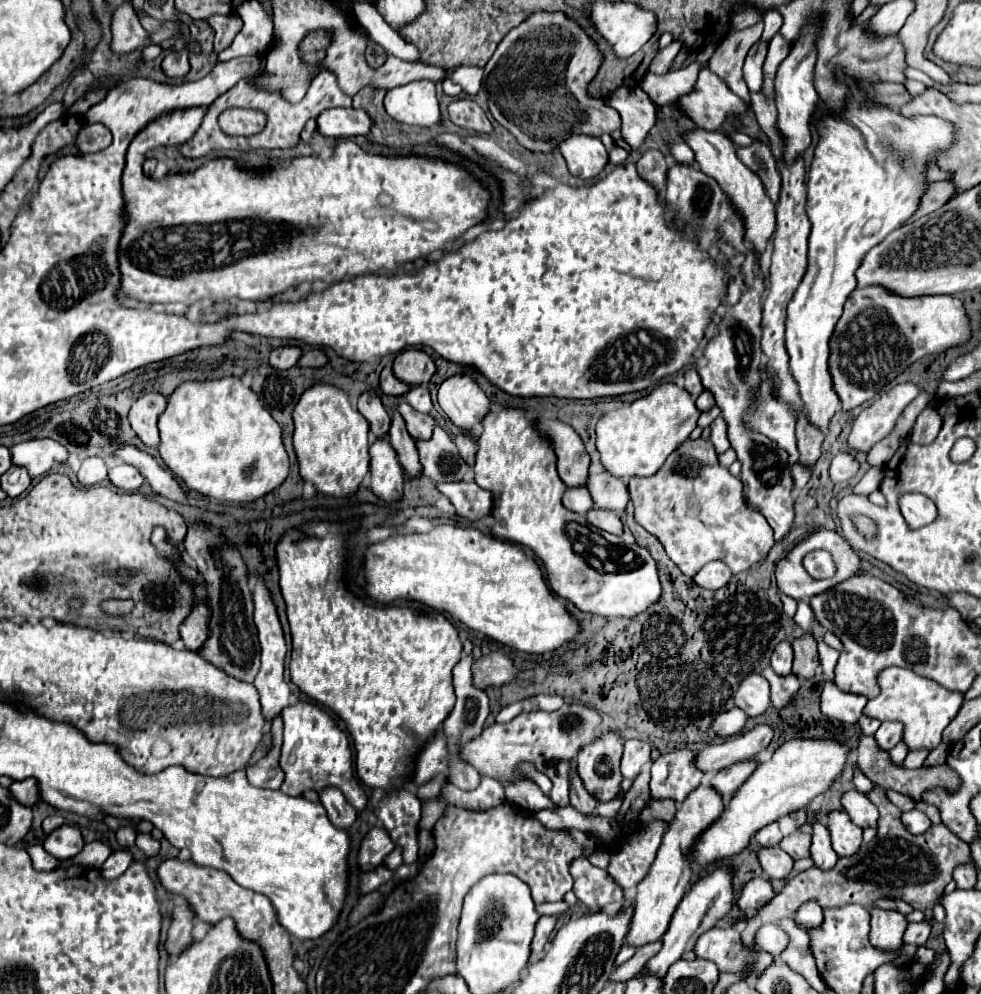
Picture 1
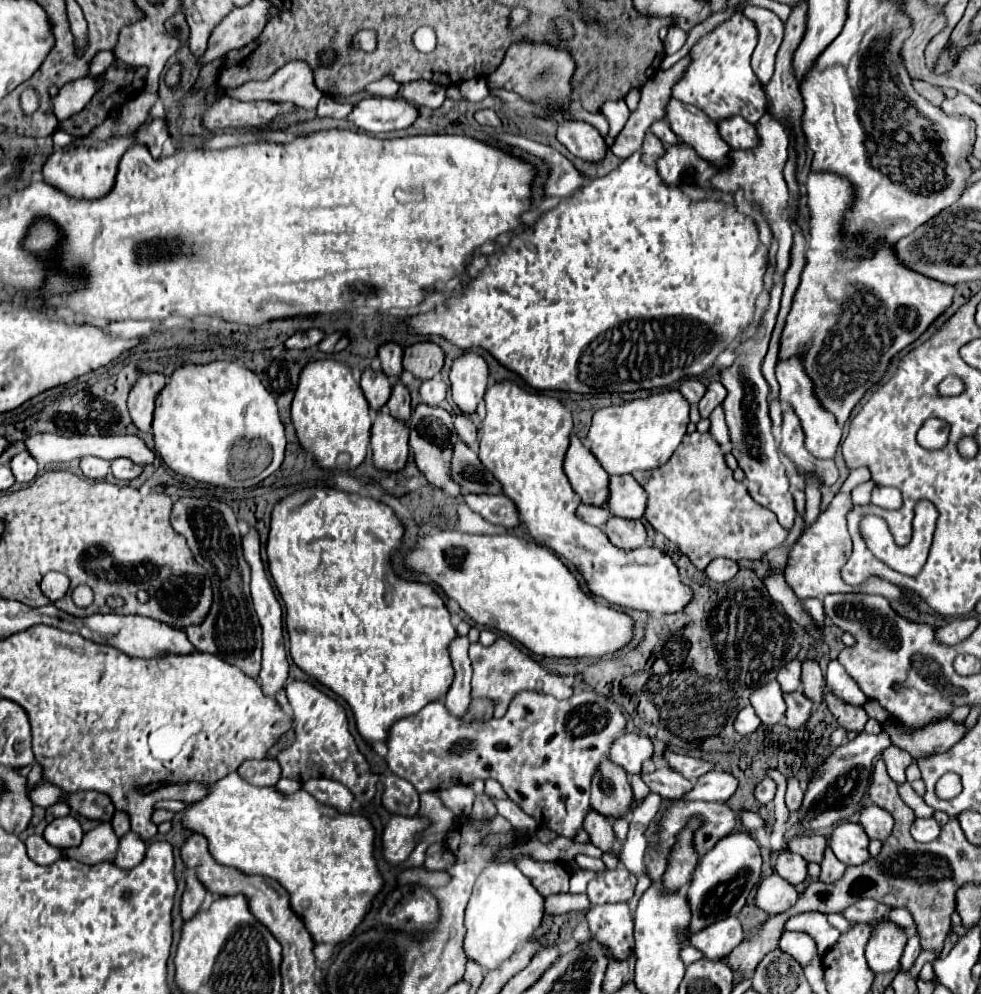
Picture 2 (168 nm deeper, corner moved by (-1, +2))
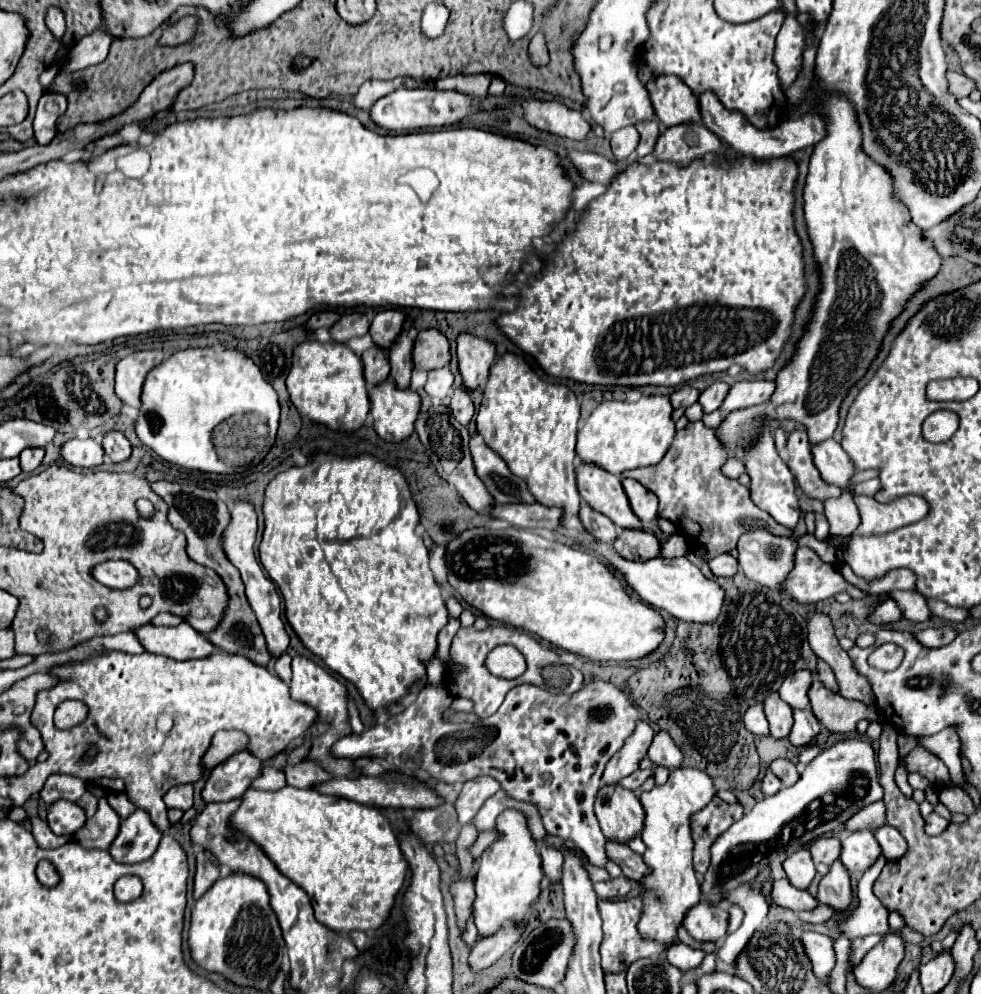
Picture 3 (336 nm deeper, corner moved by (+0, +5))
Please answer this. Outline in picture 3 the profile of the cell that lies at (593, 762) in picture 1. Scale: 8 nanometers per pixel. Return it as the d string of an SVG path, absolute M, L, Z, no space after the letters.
M602 786L596 796L596 818L610 842L628 844L644 826L644 810L638 796L622 786Z

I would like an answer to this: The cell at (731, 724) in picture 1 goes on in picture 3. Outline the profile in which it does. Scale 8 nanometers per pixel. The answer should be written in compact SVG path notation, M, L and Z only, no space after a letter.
M754 704L746 710L744 714L744 724L746 728L754 734L754 736L768 736L770 734L770 728L768 728L768 720L766 720L766 714L764 714L764 708L762 704Z

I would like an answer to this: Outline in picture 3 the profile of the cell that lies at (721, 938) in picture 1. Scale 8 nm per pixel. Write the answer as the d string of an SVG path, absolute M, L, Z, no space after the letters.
M700 900L686 912L682 926L690 932L692 938L700 942L718 942L726 936L728 912L716 904L706 904L706 900Z

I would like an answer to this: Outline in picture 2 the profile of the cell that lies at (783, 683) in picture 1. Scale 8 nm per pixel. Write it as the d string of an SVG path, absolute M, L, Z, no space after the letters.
M793 691L793 695L783 695L785 703L787 703L787 711L785 711L785 725L791 729L801 727L811 713L813 701L807 699L801 691Z

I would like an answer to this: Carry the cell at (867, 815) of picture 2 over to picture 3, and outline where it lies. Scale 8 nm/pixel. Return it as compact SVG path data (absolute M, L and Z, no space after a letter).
M882 826L874 832L880 848L882 848L882 856L886 860L900 860L906 854L906 840L900 836L900 832L892 826Z

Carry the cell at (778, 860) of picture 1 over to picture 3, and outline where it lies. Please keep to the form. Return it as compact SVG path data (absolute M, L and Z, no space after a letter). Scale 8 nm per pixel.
M802 848L794 854L790 854L784 860L784 872L786 872L792 886L806 890L816 876L816 868L814 868L814 862L810 858L810 852L806 848Z

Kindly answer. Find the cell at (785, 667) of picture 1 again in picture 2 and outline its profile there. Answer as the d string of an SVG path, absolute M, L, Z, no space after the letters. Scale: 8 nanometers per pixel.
M789 661L787 665L783 665L777 673L777 681L781 685L781 689L785 693L791 693L791 691L797 691L801 689L801 681L799 681L799 675L801 675L801 661Z

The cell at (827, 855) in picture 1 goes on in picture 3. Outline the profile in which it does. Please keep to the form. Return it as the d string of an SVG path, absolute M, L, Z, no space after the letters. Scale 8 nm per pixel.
M836 860L830 866L830 872L822 878L816 898L822 904L832 906L836 912L846 912L852 906L850 874L846 872L846 868L844 868L844 864L840 860Z

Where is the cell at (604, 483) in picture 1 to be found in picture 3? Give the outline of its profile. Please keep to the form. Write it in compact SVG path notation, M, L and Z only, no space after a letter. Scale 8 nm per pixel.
M626 478L626 480L622 480L622 486L626 490L626 496L630 500L630 506L632 506L634 514L648 528L656 520L656 514L658 514L658 498L654 494L650 494L650 490L646 490L636 480Z

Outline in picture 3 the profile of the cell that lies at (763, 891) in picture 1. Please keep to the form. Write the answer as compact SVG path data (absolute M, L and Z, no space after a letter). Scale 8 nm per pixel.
M786 878L774 882L774 888L772 888L770 896L772 896L772 900L774 900L778 906L790 908L790 910L794 910L794 912L814 910L814 908L820 904L810 892L794 888Z

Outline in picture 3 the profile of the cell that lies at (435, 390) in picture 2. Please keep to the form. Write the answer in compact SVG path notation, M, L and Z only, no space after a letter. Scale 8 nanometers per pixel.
M440 368L440 370L430 370L428 372L428 382L426 382L426 392L432 398L446 398L450 394L454 376L450 372L450 368Z

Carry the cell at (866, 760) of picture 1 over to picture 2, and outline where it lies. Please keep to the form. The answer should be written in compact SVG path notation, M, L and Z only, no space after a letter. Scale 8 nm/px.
M825 693L825 701L829 705L829 711L833 713L833 717L839 721L841 727L845 727L847 731L855 731L855 733L863 733L863 727L867 723L867 713L863 711L863 707L851 707L847 703L843 703L841 699L833 697L831 693Z

